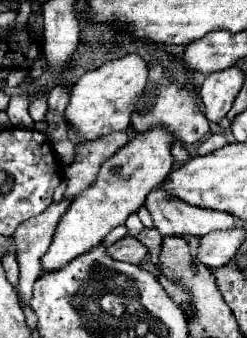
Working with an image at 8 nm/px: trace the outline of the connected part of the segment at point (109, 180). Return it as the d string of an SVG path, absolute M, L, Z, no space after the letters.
M150 128L144 134L136 134L128 144L116 150L114 156L104 160L96 180L76 196L68 208L68 212L58 222L54 240L48 252L42 256L42 268L58 270L66 266L76 256L94 248L114 226L124 224L124 220L136 212L146 196L164 180L164 176L172 170L172 154L170 148L176 140L164 132L164 128Z

